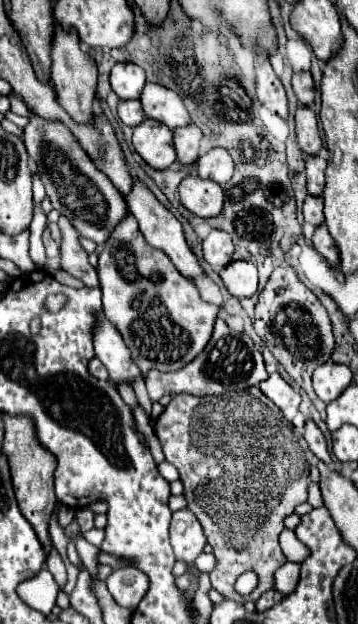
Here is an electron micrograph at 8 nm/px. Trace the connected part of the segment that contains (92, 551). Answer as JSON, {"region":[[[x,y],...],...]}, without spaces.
{"region":[[[76,534],[72,540],[74,540],[74,544],[76,544],[76,548],[78,548],[78,554],[80,554],[84,566],[88,568],[88,572],[90,572],[92,576],[96,576],[96,568],[98,568],[96,556],[98,556],[100,550],[98,550],[96,546],[92,546],[90,542],[86,542],[86,538],[84,538],[82,534]]]}

